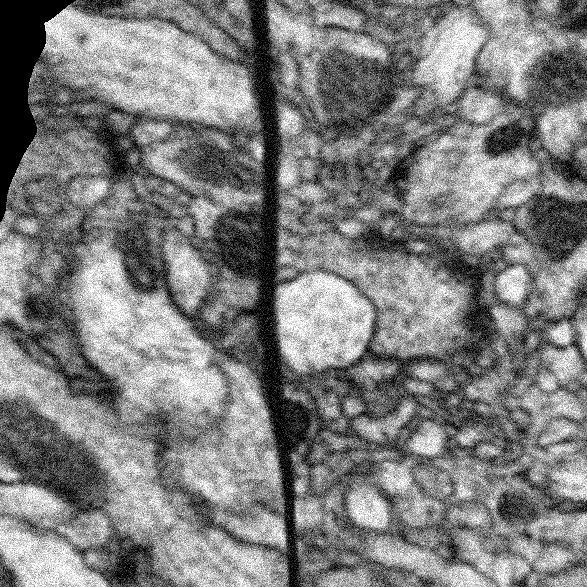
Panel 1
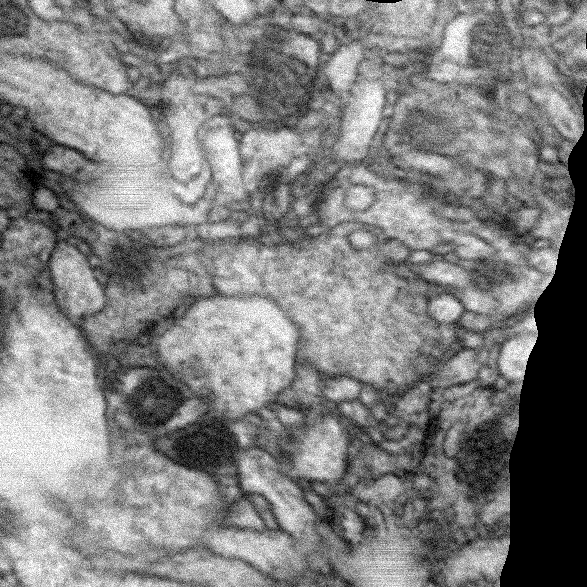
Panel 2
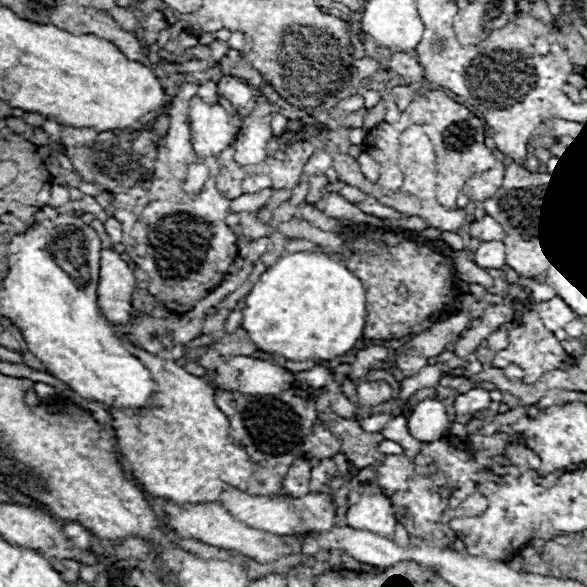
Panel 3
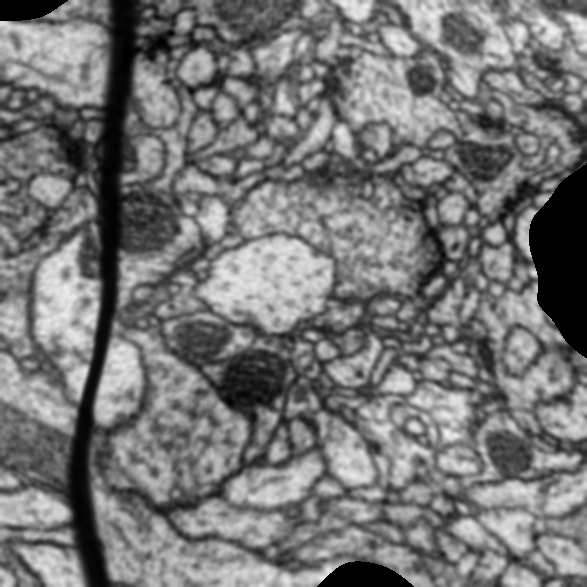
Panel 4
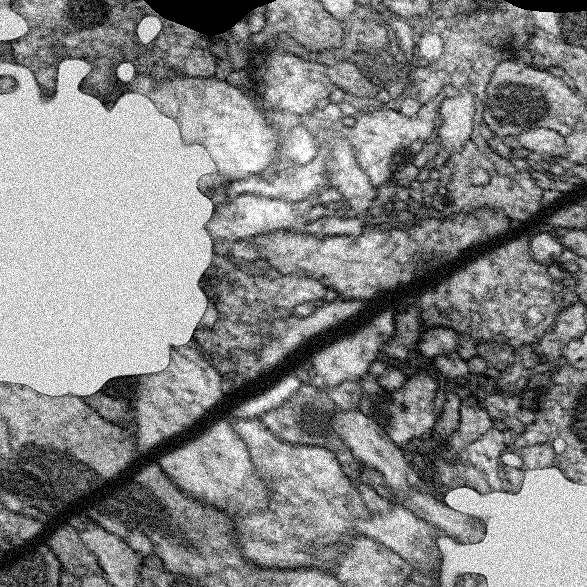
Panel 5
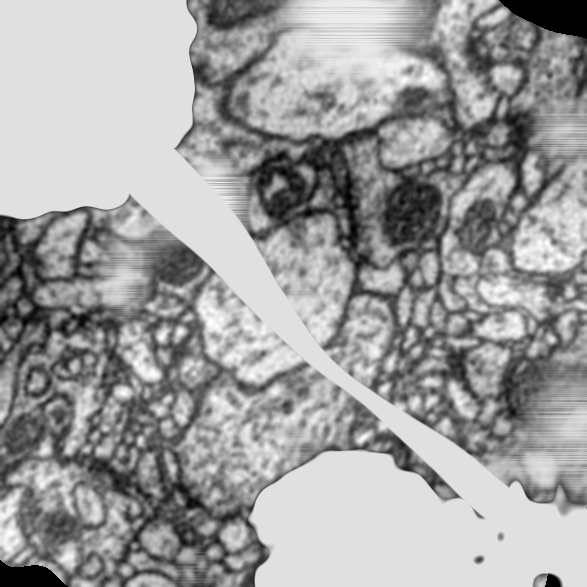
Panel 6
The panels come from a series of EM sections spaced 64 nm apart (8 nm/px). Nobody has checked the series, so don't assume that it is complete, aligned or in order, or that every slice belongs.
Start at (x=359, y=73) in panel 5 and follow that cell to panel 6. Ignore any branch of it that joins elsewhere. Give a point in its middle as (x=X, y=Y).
(x=565, y=324)

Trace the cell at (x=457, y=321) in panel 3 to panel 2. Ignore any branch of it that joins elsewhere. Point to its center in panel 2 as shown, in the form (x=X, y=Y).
(x=343, y=389)

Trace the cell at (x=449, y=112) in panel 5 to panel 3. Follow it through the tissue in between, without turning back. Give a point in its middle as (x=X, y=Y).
(x=392, y=18)

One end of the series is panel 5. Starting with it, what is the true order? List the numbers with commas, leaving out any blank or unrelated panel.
5, 2, 6, 4, 1, 3

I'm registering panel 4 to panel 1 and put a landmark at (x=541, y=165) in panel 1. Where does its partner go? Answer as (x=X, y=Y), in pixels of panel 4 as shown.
(x=458, y=116)

